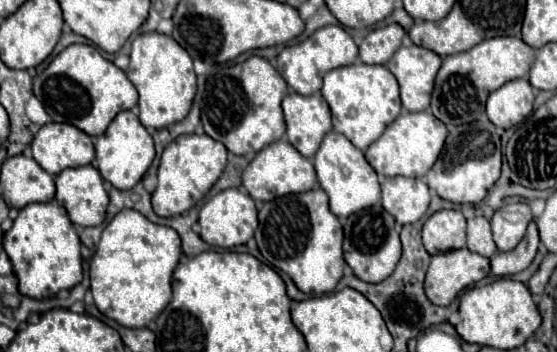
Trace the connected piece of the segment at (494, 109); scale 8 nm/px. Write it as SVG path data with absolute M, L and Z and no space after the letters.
M517 78L503 84L487 98L487 116L499 128L511 128L523 122L533 110L533 88Z

